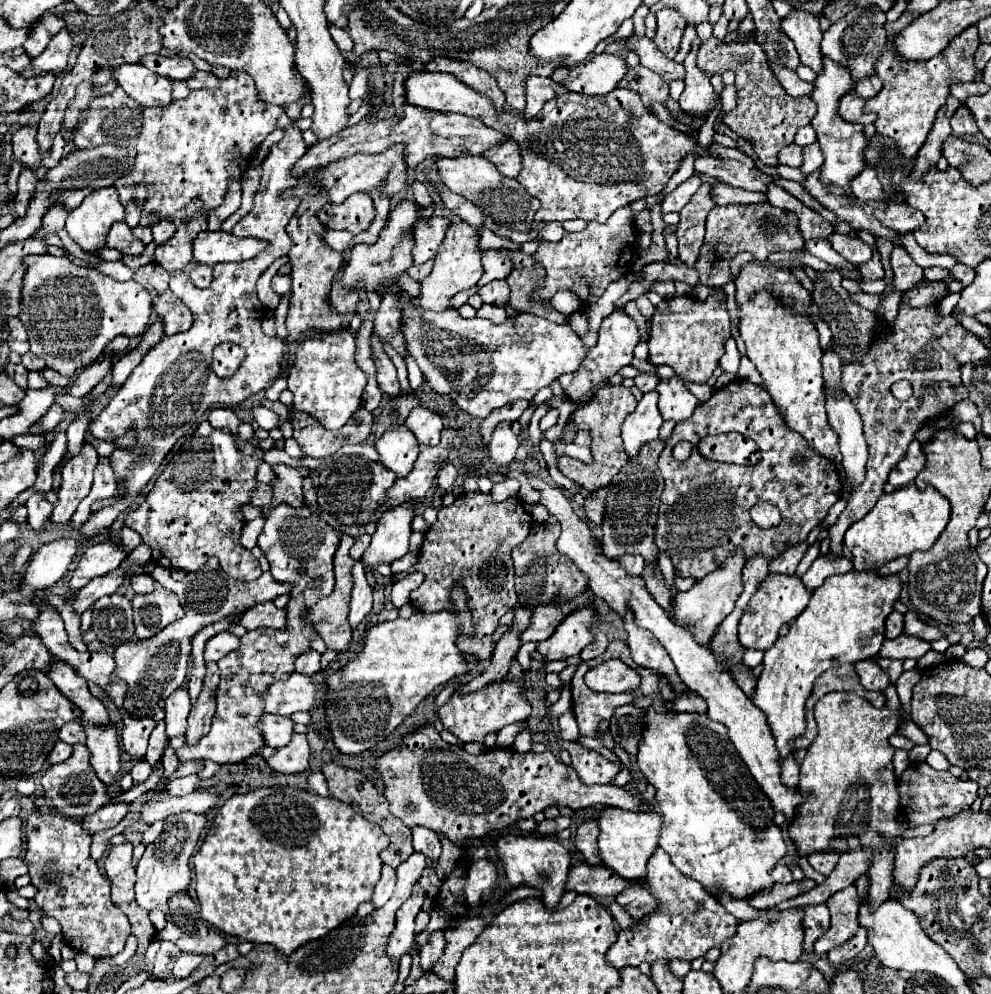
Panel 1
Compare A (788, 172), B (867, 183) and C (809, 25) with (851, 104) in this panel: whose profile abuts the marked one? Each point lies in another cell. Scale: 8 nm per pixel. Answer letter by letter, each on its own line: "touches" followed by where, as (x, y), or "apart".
A: apart
B: apart
C: apart

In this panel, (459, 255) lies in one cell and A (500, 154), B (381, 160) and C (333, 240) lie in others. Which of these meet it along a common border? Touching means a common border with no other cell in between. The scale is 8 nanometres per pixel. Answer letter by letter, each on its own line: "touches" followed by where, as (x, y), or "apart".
A: apart
B: apart
C: apart

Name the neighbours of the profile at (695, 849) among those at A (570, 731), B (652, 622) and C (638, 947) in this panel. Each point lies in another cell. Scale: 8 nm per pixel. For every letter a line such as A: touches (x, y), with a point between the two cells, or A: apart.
A: apart
B: touches (742, 760)
C: touches (674, 866)

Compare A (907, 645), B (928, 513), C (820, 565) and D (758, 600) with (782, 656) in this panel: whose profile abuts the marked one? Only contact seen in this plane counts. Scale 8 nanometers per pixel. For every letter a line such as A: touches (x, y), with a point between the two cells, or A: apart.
A: touches (880, 647)
B: touches (865, 569)
C: touches (830, 576)
D: touches (805, 607)

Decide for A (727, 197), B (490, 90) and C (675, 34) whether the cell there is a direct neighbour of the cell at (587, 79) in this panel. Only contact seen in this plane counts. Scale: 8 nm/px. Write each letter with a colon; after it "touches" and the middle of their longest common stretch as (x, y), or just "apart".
A: apart
B: apart
C: apart

